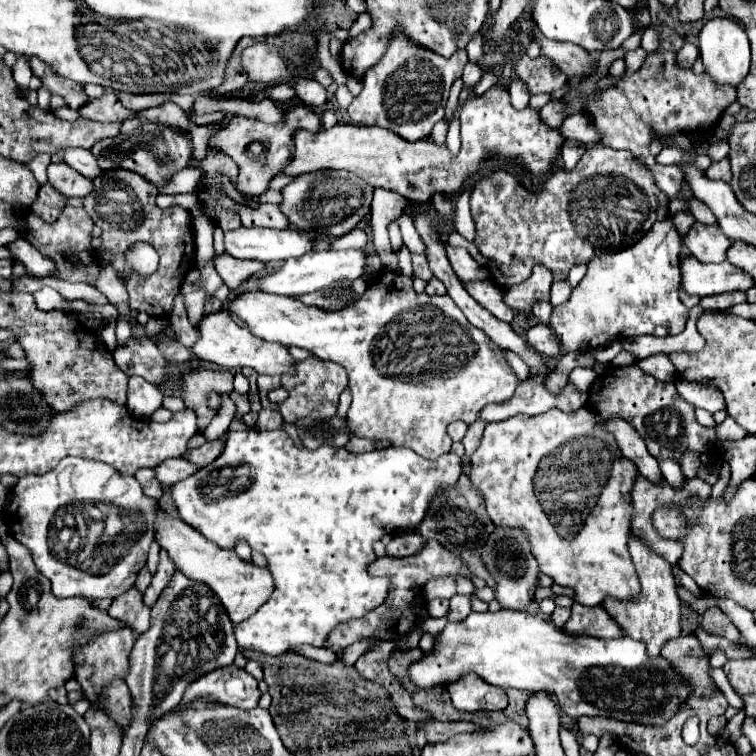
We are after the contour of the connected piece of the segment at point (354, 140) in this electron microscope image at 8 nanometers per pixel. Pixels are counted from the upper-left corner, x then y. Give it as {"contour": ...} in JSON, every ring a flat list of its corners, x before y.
{"contour":[[497,84,489,88,483,96,471,96,461,108,459,108,459,120,461,120,461,148,457,154,451,154,447,146,435,144,435,140,423,138,419,142,407,142,405,138,399,138,399,134,379,128,379,126,353,126,353,124,337,124,331,130,321,130,317,134,309,134,305,130,299,130,295,134,295,158,285,166,285,174,299,176,305,172,315,170,347,170,363,178,375,188,385,188,391,192,397,192,411,202,429,202,435,194,443,196,457,196,463,190,463,184,469,176,475,176,485,168,489,162,497,162,501,168,519,168,523,172,529,172,535,178,543,178,557,160,557,154,563,148,565,138,561,136,559,128,549,128,535,108,515,110,509,100,509,92]]}

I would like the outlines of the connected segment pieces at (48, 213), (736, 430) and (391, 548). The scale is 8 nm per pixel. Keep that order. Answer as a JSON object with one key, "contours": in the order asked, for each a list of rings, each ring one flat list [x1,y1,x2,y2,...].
{"contours":[[[49,182,41,186,39,190,39,198,37,202,31,206,31,212,39,218,43,218,45,222,55,222,61,214,61,210,65,208,67,198,63,198,63,194,59,194]],[[729,416,725,418,723,424,719,424,719,426,715,428,715,432,719,434,719,438,725,438,725,440,741,440,741,438,749,436,749,432,743,430,743,428,739,428,739,426,733,422,733,418,729,418]],[[409,532,405,536,395,536,391,540,391,544,387,546,387,556,411,556,411,554,417,554,419,550,423,550,423,544,427,544,427,540,419,532]]]}

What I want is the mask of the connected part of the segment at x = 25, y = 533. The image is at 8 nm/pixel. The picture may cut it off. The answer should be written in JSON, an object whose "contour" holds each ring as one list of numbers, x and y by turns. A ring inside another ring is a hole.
{"contour":[[67,456,57,464,57,468,53,468,47,474,19,478,17,486,13,488,11,500,9,500,7,508,5,508,5,522,9,524,9,528,13,532,13,538,17,542,25,544,31,550,35,566,39,568,39,572,43,576,47,576,51,580,55,596,59,596,59,598,85,596,85,598,99,600,99,598,117,598,119,594,127,592,135,584,135,578,137,578,139,570,147,564,149,546,155,540,157,510,159,510,159,502,145,496,139,482,133,476,121,474,121,472,117,472,115,468,111,468,111,466,103,464,103,462],[93,504,113,504,119,510,133,510,135,514,139,514,145,520,145,530,141,534,131,534,131,538,121,538,119,536,117,544,95,546,95,548,85,546,87,544,89,522,93,520,91,514,89,514,89,508]]}

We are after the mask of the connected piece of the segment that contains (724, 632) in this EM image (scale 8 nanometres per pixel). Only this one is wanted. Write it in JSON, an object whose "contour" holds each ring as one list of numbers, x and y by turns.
{"contour":[[715,606,715,608,709,608,703,616,703,622,701,622,701,628,707,630,709,634,719,634,719,636,725,636,729,640,739,640,741,638,741,632,733,626,733,622]]}

